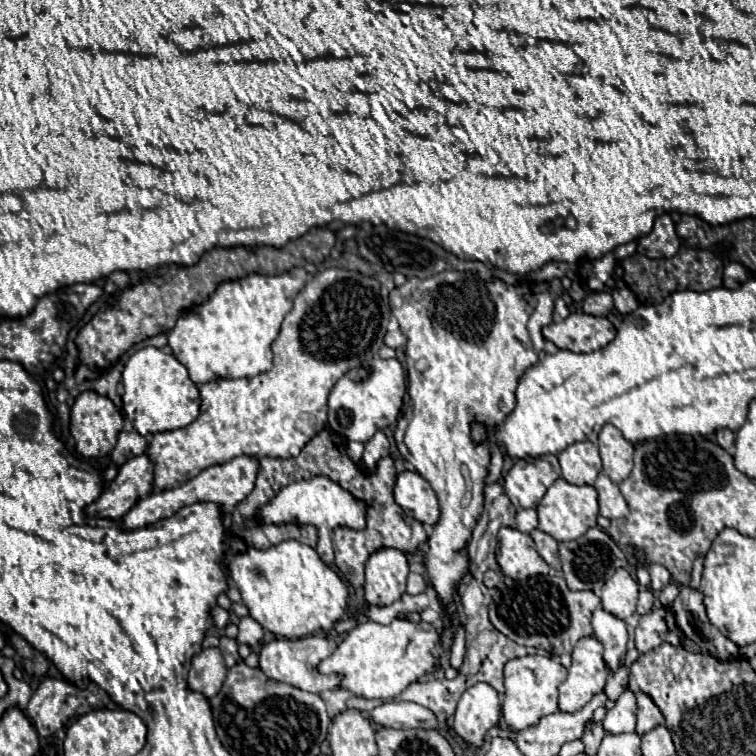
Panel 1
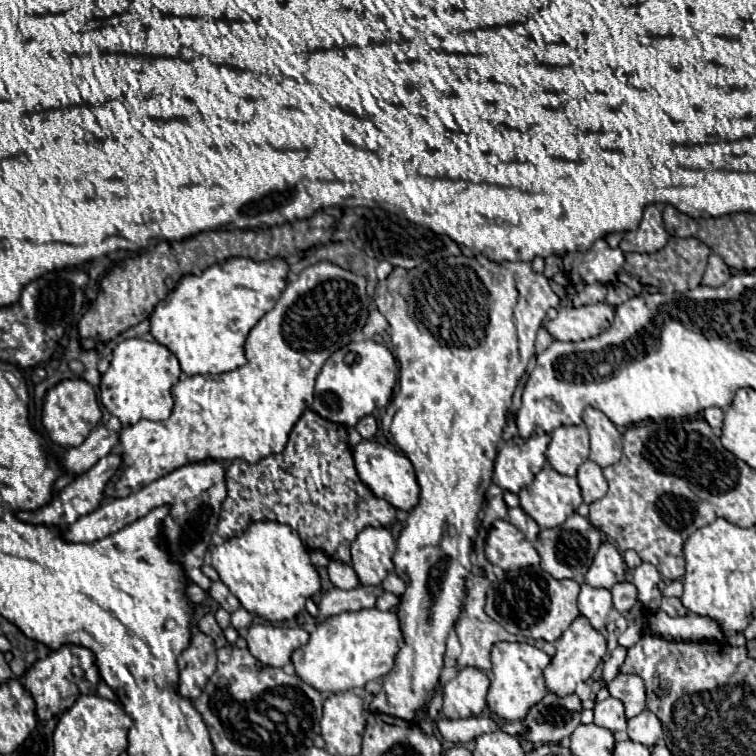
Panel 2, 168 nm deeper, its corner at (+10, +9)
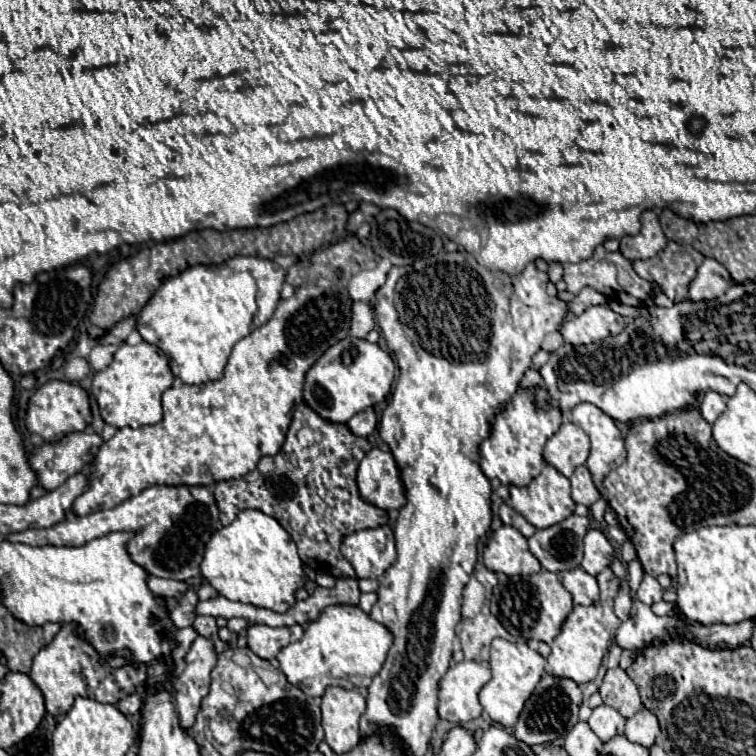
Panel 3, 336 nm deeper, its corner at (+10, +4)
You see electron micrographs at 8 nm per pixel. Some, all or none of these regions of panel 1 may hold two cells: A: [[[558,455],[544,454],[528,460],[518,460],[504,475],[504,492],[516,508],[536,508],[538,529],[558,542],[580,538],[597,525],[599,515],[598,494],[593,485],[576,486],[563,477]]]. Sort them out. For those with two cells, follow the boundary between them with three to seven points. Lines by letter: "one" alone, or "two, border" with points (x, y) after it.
A: two, border (560, 477), (546, 490), (536, 504), (536, 507)

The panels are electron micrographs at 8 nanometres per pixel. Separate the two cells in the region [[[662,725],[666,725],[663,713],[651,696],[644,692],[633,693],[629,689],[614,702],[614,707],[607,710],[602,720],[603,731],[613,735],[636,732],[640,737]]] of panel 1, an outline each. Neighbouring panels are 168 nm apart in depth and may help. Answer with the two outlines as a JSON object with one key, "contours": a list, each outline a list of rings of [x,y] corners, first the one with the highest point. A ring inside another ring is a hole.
{"contours":[[[[625,690],[614,702],[614,707],[607,710],[602,720],[603,731],[607,734],[624,734],[636,732],[637,704],[634,693]]],[[[634,692],[634,696],[637,704],[636,733],[639,737],[655,726],[666,725],[663,713],[651,696],[644,692]]]]}

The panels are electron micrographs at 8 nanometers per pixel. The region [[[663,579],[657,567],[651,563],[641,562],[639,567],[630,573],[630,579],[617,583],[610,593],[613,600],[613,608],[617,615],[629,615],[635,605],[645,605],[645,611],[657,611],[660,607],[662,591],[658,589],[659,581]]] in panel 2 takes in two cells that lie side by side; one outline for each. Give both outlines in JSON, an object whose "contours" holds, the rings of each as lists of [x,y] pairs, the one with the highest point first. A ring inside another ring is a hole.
{"contours":[[[[641,562],[639,567],[630,573],[630,579],[633,585],[637,587],[639,605],[645,605],[645,611],[657,611],[660,607],[662,591],[657,585],[662,578],[657,567],[651,563]]],[[[627,578],[617,583],[610,591],[613,608],[617,615],[629,615],[627,611],[631,611],[635,605],[638,607],[638,592],[637,587],[633,585],[631,579]]]]}

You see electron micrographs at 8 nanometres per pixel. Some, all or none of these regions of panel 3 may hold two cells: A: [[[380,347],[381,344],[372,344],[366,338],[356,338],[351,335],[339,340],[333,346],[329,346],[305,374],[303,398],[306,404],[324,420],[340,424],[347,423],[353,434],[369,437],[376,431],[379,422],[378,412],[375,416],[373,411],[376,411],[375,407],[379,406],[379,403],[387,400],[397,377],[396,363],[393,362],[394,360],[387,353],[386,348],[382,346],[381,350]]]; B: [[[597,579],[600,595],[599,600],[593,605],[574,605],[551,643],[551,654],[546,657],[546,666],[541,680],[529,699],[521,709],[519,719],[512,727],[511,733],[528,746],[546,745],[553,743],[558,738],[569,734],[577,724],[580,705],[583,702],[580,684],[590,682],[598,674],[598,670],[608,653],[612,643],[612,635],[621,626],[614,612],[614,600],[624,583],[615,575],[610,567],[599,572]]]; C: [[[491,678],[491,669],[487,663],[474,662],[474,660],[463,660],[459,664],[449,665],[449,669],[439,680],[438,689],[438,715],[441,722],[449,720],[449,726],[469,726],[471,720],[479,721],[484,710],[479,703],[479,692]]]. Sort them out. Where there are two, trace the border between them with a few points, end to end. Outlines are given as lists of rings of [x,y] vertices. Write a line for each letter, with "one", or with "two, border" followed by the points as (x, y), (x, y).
A: two, border (374, 407), (369, 406), (357, 411), (345, 422)
B: two, border (544, 673), (568, 677), (578, 685)
C: one

